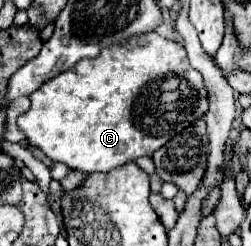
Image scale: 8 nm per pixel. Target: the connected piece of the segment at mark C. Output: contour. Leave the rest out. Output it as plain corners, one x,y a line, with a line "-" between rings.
156,32
130,40
124,46
104,48
100,56
80,60
72,70
44,82
30,94
32,106
18,116
18,128
26,134
26,144
42,150
52,162
62,162
84,174
104,172
132,162
140,156
152,156
174,134
182,132
208,110
206,88
198,70
190,68
186,50

